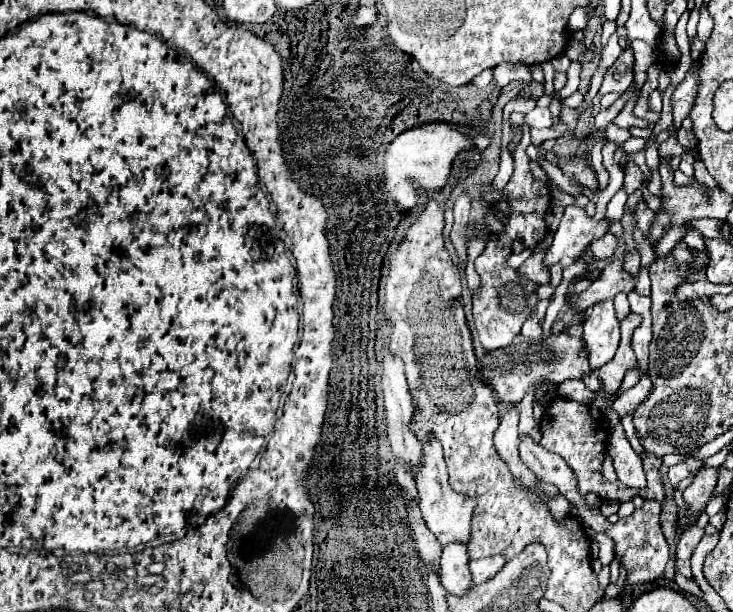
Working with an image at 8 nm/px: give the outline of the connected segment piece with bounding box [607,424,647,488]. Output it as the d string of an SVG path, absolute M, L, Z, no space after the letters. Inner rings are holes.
M621 424L613 428L613 432L609 436L609 442L607 442L607 450L609 450L611 458L613 458L617 478L623 480L625 486L629 486L629 488L647 486L645 472L643 472L643 462L633 452L629 440L625 438L625 432L623 432Z

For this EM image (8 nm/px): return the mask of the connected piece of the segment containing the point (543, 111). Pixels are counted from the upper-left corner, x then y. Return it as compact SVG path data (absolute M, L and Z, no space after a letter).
M535 108L525 114L525 124L529 128L549 128L551 126L551 112L549 108Z

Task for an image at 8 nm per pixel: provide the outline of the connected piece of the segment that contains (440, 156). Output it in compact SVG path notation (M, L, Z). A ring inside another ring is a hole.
M447 122L429 124L423 128L409 128L403 134L399 134L385 152L387 158L385 158L383 184L401 208L413 208L419 200L417 190L419 188L425 188L425 190L443 188L451 174L451 164L457 158L457 154L461 150L471 150L471 148L473 148L471 142ZM429 172L433 176L429 176Z

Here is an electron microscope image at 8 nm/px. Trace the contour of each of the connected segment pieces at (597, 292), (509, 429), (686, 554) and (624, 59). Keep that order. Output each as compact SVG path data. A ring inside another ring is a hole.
M623 260L609 262L597 280L591 282L591 286L581 294L567 294L567 306L571 310L587 310L597 302L613 300L617 292L629 292L635 288L635 280L623 270Z
M509 408L501 416L499 428L495 432L495 448L497 448L499 456L503 456L503 460L507 462L507 466L509 466L513 476L519 476L527 486L537 488L535 474L519 458L519 450L517 450L517 446L519 446L517 424L519 424L519 412L515 408Z
M691 526L681 534L681 538L675 544L675 568L677 568L677 572L681 572L687 578L691 578L691 566L689 566L691 554L693 554L695 546L699 544L699 540L703 538L703 534L705 534L703 528Z
M623 50L615 64L605 72L599 94L607 92L625 92L633 82L633 50Z

